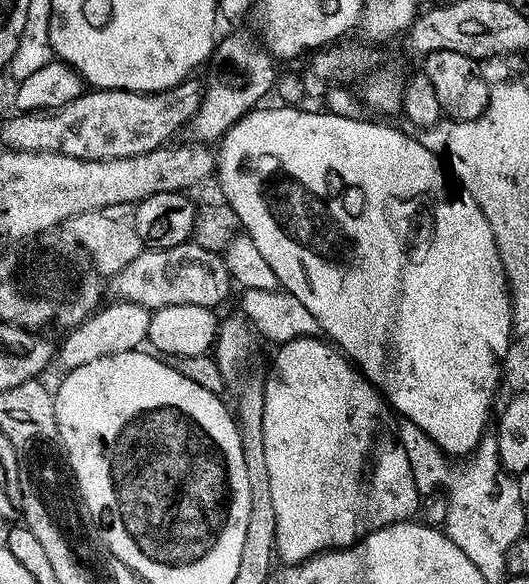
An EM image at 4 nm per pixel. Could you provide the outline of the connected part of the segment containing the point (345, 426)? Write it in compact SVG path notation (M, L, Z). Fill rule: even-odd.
M320 337L296 338L290 342L280 343L276 347L277 355L273 358L273 367L265 378L263 389L263 452L267 462L267 480L271 480L271 501L275 503L275 536L277 545L275 554L285 562L300 564L317 554L324 554L326 550L339 550L354 546L355 543L366 538L373 530L382 530L384 526L393 526L397 522L408 522L417 510L419 491L415 484L415 476L411 472L411 464L407 460L407 452L403 452L394 431L385 427L381 417L387 411L386 403L376 386L337 349L336 346Z

